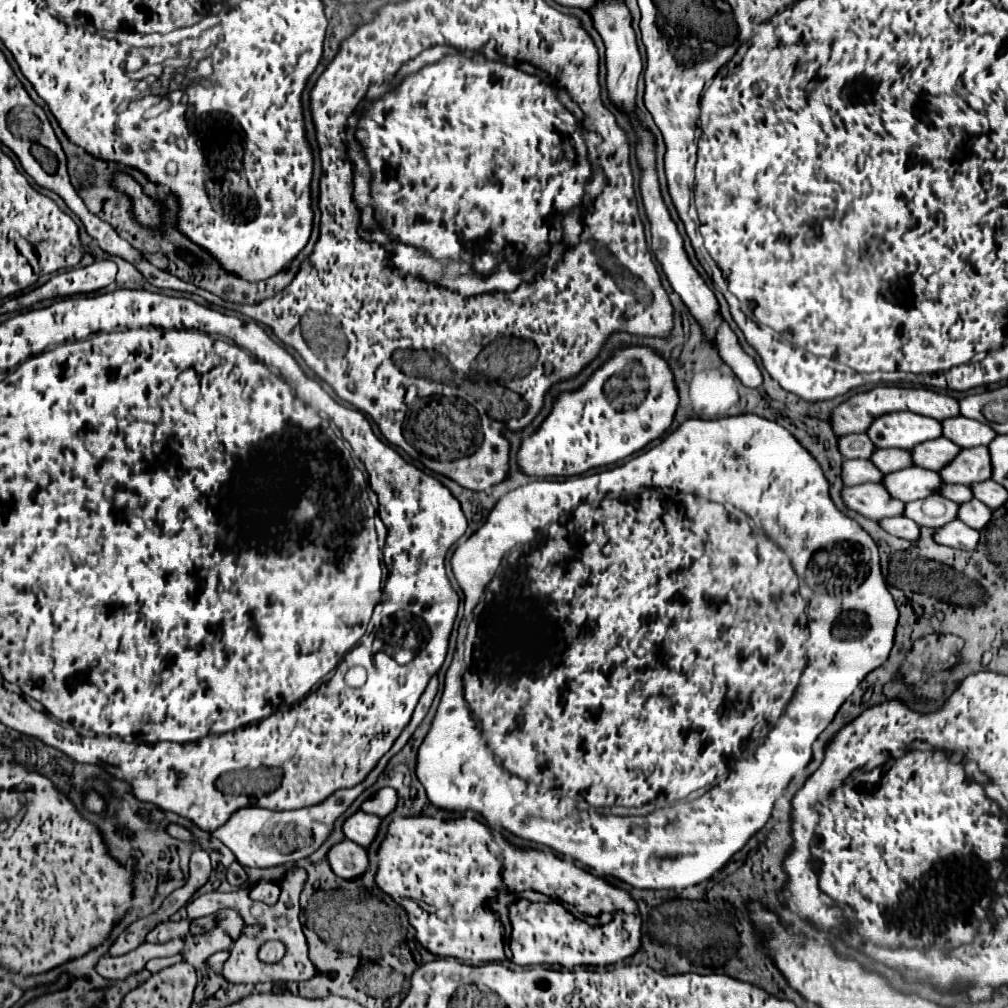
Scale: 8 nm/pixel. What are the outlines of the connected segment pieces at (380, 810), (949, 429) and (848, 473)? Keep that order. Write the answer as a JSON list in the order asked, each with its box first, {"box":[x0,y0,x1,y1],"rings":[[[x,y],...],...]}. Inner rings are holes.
[{"box":[361,788,397,818],"rings":[[[393,788],[379,790],[371,800],[363,802],[363,806],[361,806],[361,810],[375,814],[375,816],[381,816],[381,818],[389,816],[395,808],[397,808],[397,792]]]},{"box":[943,416,997,448],"rings":[[[955,416],[943,420],[943,436],[947,436],[961,448],[975,448],[975,446],[989,446],[993,436],[997,436],[997,432],[989,424],[965,416]]]},{"box":[843,460,883,486],"rings":[[[845,460],[843,480],[845,486],[857,486],[865,482],[883,482],[883,472],[871,460]]]}]

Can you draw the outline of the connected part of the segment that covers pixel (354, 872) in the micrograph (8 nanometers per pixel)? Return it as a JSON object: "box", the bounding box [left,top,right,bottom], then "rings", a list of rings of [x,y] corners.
{"box":[329,840,369,880],"rings":[[[343,840],[341,844],[335,844],[329,854],[329,864],[331,870],[345,880],[353,880],[365,874],[369,868],[369,858],[367,858],[367,848],[353,844],[351,840]]]}

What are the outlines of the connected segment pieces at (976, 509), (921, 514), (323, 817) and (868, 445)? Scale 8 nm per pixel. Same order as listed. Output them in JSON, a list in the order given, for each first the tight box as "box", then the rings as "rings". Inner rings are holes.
[{"box":[959,498,993,530],"rings":[[[973,498],[969,504],[961,504],[959,520],[975,530],[983,530],[991,522],[991,518],[993,518],[993,510],[981,500]]]},{"box":[905,494,959,528],"rings":[[[933,494],[925,500],[915,500],[905,506],[905,516],[915,520],[919,526],[941,528],[953,520],[957,520],[959,504],[943,498],[941,494]]]},{"box":[213,676,437,868],"rings":[[[433,676],[429,686],[425,688],[425,692],[423,692],[423,696],[421,696],[421,700],[419,700],[419,704],[417,704],[417,708],[413,712],[413,720],[407,724],[405,732],[397,738],[397,744],[393,744],[389,754],[385,754],[383,760],[379,760],[377,768],[373,768],[373,772],[369,772],[369,776],[361,784],[357,784],[355,788],[335,792],[333,796],[329,796],[329,800],[325,800],[321,804],[315,804],[315,806],[309,806],[309,808],[301,808],[301,810],[277,812],[277,810],[261,808],[261,806],[241,808],[229,818],[227,824],[213,830],[213,836],[217,836],[227,848],[231,848],[237,862],[241,866],[245,866],[245,868],[271,868],[271,866],[281,866],[281,864],[289,864],[289,862],[295,864],[295,862],[299,862],[303,858],[309,858],[313,854],[313,850],[319,850],[321,844],[329,838],[329,834],[333,832],[335,820],[349,810],[349,806],[355,802],[355,798],[361,792],[365,792],[369,786],[373,786],[377,782],[379,774],[385,770],[389,760],[407,744],[407,740],[413,736],[415,728],[421,724],[427,710],[431,708],[435,694],[437,694],[437,676]]]},{"box":[839,434,875,458],"rings":[[[847,434],[839,438],[839,448],[845,458],[871,458],[875,444],[867,434]]]}]

